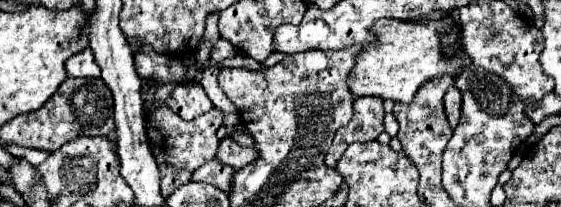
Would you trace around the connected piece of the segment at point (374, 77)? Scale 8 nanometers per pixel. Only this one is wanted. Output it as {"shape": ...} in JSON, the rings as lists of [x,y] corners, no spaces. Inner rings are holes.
{"shape":[[[377,20],[369,28],[375,34],[375,40],[361,48],[357,62],[347,78],[349,90],[353,96],[379,96],[383,100],[411,104],[415,92],[433,76],[453,72],[455,76],[469,64],[469,58],[463,52],[457,52],[453,58],[441,56],[439,32],[445,30],[445,20],[441,22],[401,22],[401,20]]]}

